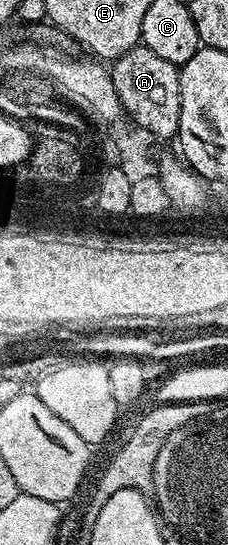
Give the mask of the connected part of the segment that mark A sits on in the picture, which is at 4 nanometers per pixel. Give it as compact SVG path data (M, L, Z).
M142 43L125 51L125 55L121 55L110 66L113 87L117 91L117 99L123 105L123 113L152 138L160 137L167 141L178 134L181 119L179 70L180 66L169 63L169 59L161 59L161 55L149 51L149 47Z

